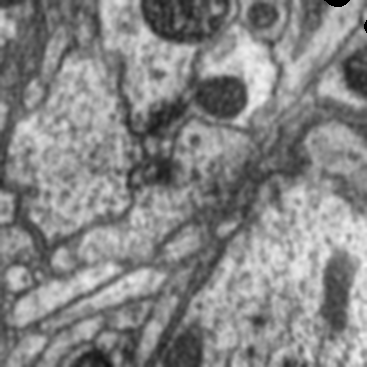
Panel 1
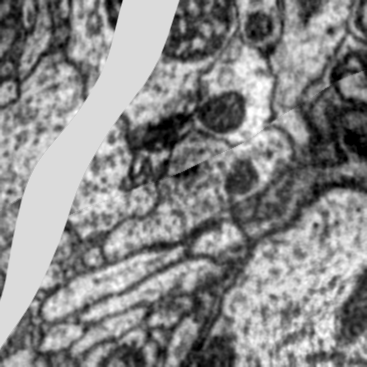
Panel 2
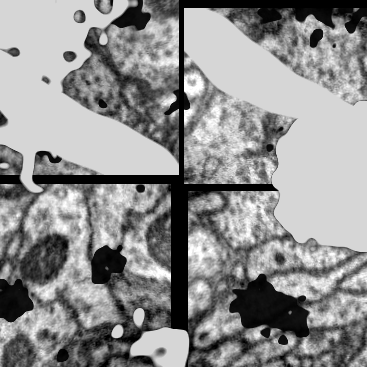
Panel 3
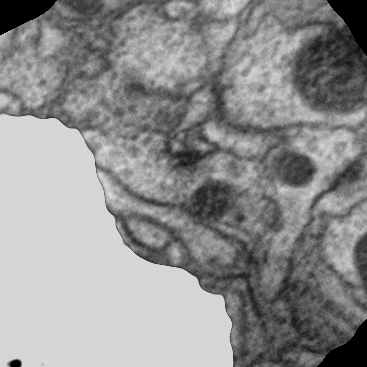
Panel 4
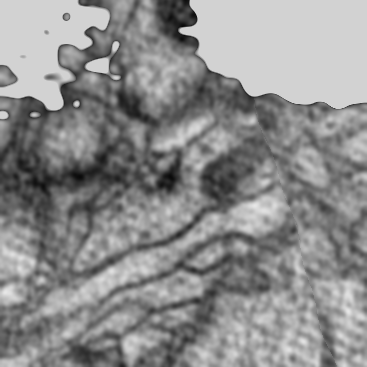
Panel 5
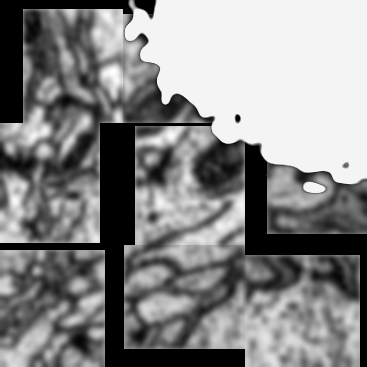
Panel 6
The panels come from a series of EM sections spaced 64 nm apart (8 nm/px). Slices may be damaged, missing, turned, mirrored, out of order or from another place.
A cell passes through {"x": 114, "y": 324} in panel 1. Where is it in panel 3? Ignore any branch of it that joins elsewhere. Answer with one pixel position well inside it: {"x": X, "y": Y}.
{"x": 312, "y": 343}

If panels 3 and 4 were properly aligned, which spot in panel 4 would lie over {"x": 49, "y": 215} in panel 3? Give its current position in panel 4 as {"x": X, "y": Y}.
{"x": 315, "y": 144}

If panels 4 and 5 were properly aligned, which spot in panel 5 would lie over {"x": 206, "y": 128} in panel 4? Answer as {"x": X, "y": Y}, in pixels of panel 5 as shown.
{"x": 156, "y": 145}

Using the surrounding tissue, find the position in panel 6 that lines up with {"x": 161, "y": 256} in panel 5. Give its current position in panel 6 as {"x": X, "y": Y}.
{"x": 190, "y": 243}

